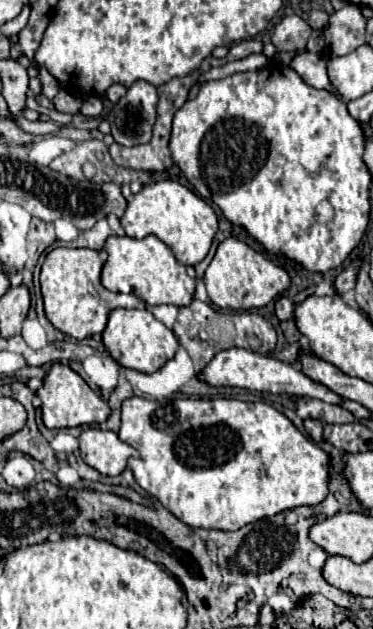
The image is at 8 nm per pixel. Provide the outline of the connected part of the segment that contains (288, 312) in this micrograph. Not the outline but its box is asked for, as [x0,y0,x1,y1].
[274,296,294,320]

